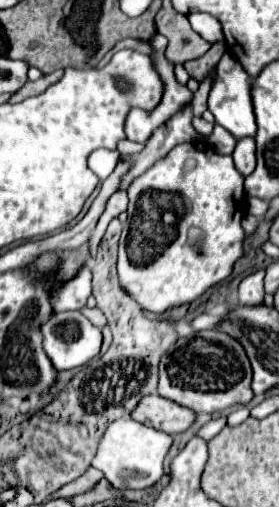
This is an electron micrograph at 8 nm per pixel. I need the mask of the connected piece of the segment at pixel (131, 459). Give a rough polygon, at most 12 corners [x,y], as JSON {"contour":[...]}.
{"contour":[[108,424],[92,466],[116,488],[150,488],[172,438]]}

